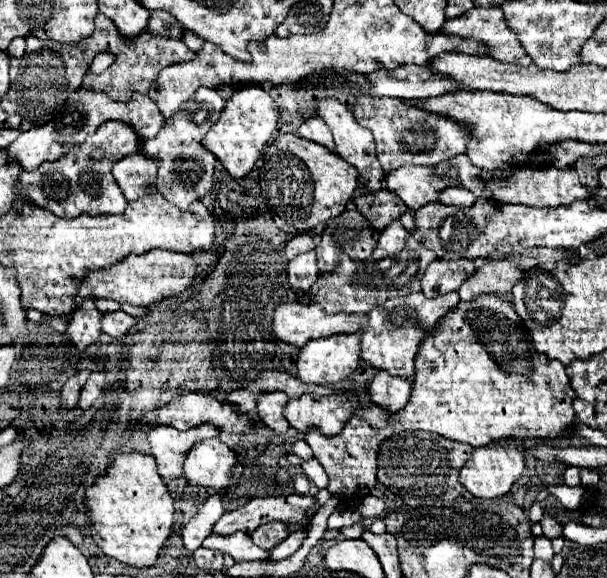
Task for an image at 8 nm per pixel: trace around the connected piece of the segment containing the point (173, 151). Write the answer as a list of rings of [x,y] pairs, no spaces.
[[[207,89],[207,101],[193,101],[191,107],[187,105],[185,109],[179,109],[175,117],[171,117],[153,139],[143,141],[145,153],[153,157],[159,167],[157,191],[175,207],[185,209],[189,207],[189,203],[193,203],[193,199],[203,199],[211,189],[217,157],[201,145],[201,139],[207,135],[209,127],[219,119],[223,105],[225,99],[219,95],[219,91]]]

